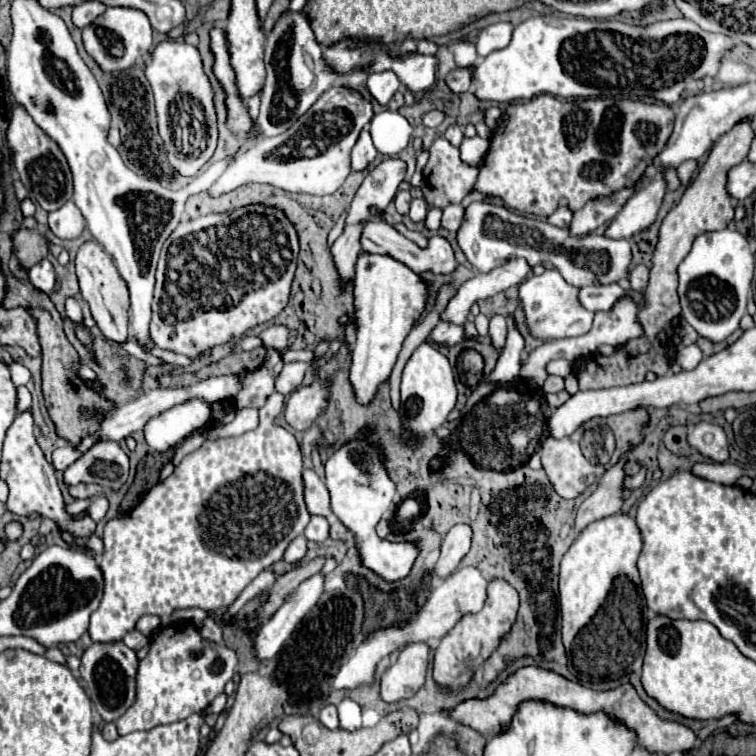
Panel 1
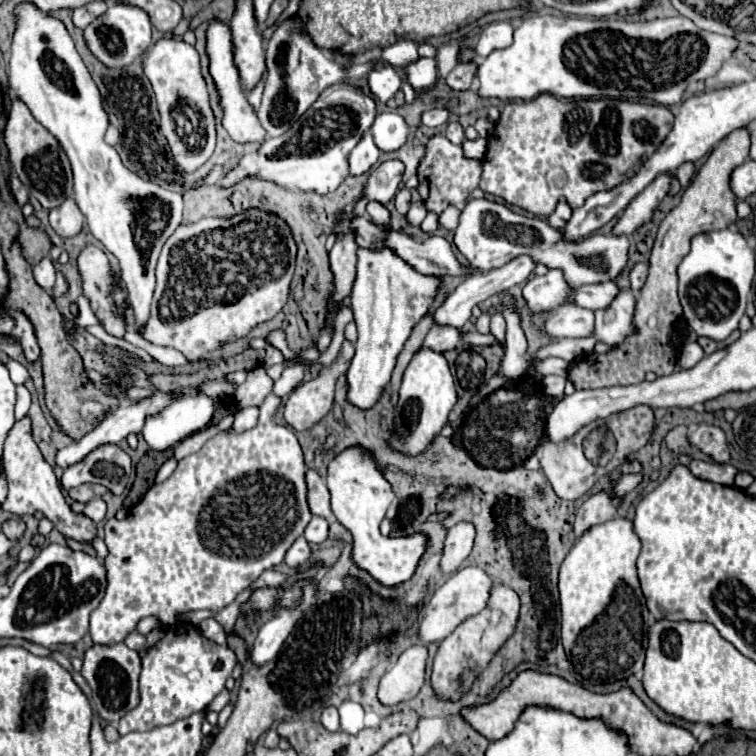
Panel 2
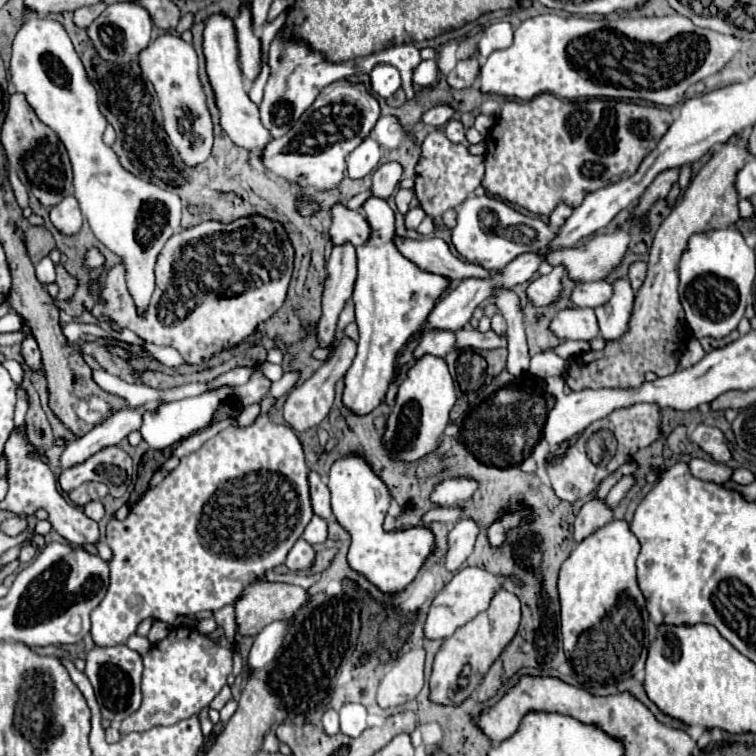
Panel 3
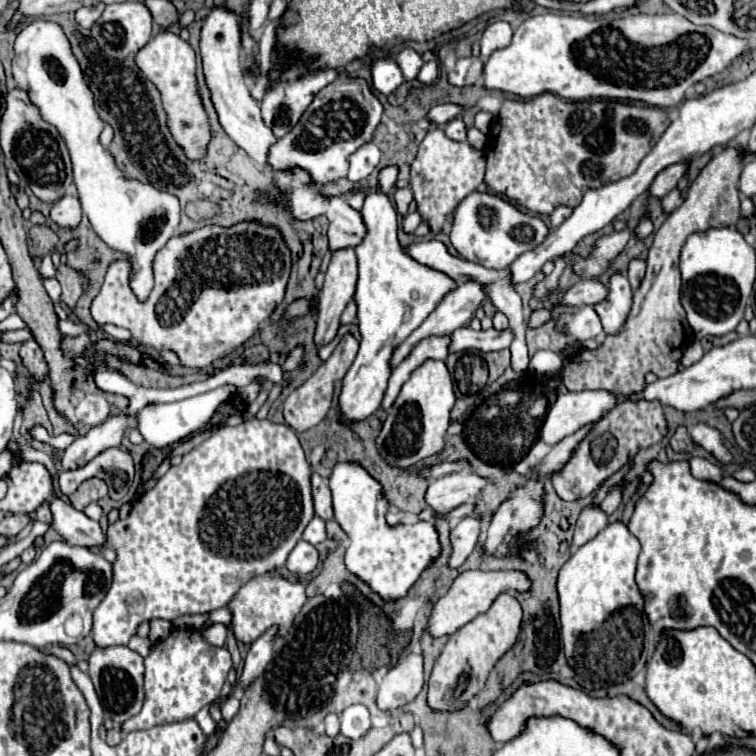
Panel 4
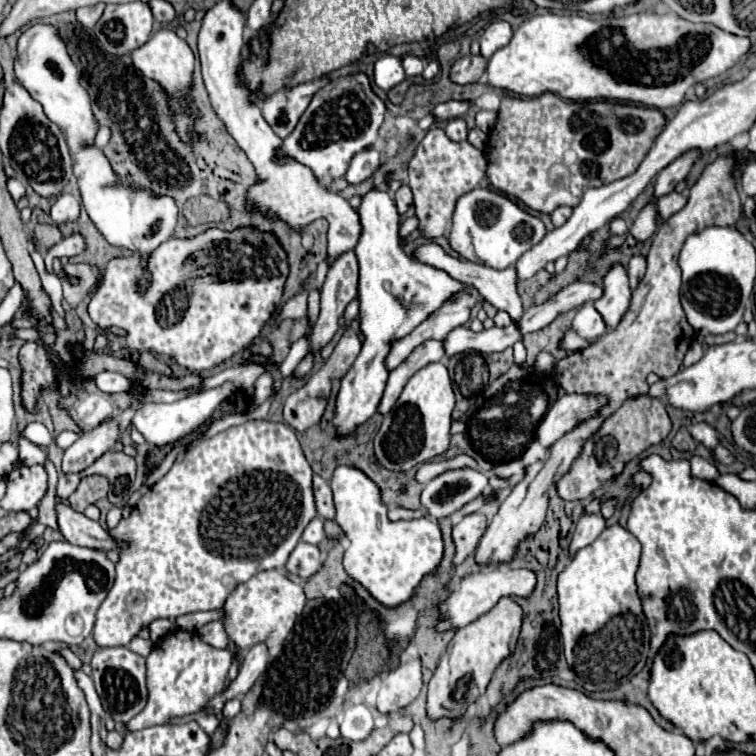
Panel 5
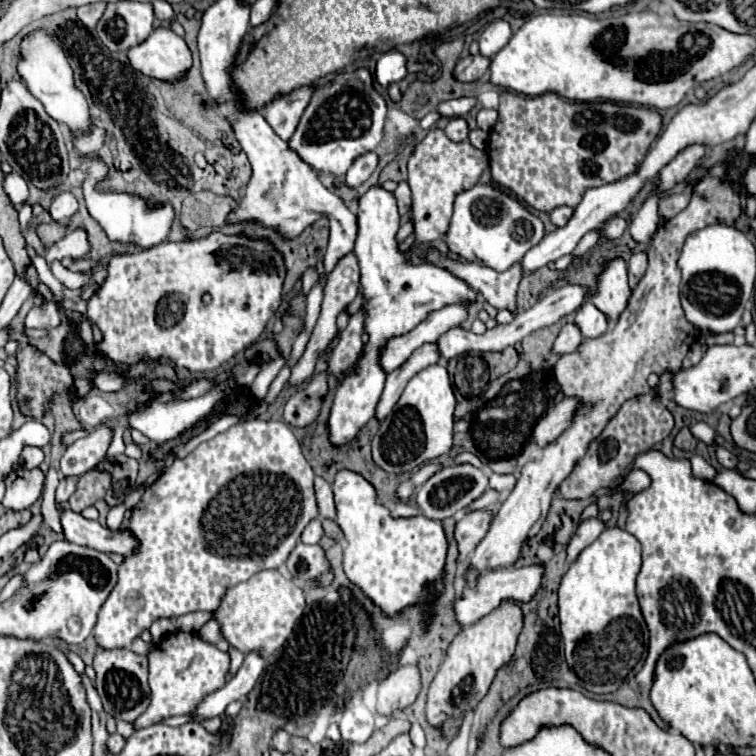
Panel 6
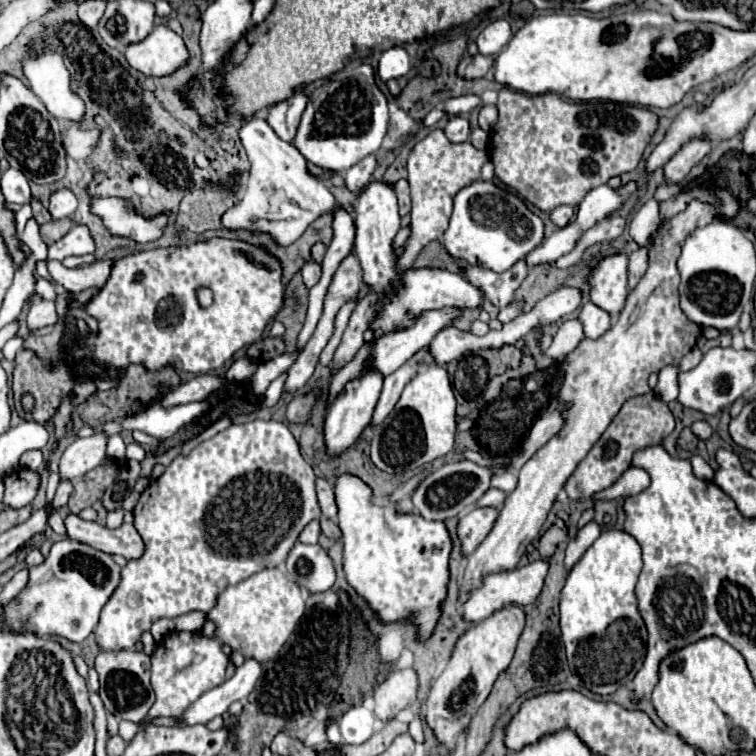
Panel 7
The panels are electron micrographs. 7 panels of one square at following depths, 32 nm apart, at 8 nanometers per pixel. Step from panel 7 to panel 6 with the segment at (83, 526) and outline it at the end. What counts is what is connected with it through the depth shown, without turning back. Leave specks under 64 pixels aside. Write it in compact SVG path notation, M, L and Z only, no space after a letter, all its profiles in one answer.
M70 508L62 510L60 524L66 540L78 546L88 546L100 552L116 552L122 556L132 554L136 548L136 538L130 532L112 532L94 520L86 520Z

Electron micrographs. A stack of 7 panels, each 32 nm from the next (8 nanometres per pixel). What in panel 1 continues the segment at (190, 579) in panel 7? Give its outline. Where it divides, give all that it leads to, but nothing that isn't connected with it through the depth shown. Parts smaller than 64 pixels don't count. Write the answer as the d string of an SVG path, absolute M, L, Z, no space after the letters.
M274 392L264 408L260 410L260 426L252 432L246 432L242 436L232 436L232 438L222 438L222 440L216 440L216 442L204 442L196 452L188 454L182 458L180 466L164 480L164 482L158 482L146 496L144 500L132 510L128 512L126 516L122 518L112 518L106 526L104 526L104 536L102 536L102 542L104 542L104 554L100 558L100 570L102 570L102 576L104 576L104 596L102 596L102 602L98 606L96 612L92 612L90 616L90 638L92 642L114 642L114 640L122 640L122 636L130 630L134 630L134 624L140 616L144 614L156 614L162 618L162 624L170 624L170 614L172 610L176 608L202 608L202 610L220 610L220 608L228 608L238 596L240 592L262 572L266 570L268 566L272 566L274 562L278 562L286 550L286 546L304 532L308 520L310 520L310 514L306 510L306 504L304 504L304 496L302 496L302 452L300 452L300 446L296 442L296 438L284 430L282 426L276 426L274 420L276 416L280 414L280 410L284 408L284 396L280 392Z

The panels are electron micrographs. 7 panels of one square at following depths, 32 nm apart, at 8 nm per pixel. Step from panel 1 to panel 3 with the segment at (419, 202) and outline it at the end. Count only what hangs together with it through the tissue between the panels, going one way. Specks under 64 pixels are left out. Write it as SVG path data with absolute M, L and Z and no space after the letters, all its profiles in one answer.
M414 206L408 214L406 214L406 228L418 228L420 222L424 220L426 212L420 206Z

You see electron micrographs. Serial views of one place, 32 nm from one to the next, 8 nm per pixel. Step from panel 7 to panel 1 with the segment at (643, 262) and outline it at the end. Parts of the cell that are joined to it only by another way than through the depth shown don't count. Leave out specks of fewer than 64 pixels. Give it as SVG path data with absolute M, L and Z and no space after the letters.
M636 266L632 272L630 272L630 286L638 292L642 292L646 286L648 286L648 276L650 276L650 270L646 266Z

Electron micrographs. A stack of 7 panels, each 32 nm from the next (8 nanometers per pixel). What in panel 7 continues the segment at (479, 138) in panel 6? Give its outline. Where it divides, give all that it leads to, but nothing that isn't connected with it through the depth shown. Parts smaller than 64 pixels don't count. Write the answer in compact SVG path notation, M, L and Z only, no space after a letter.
M482 128L472 130L472 134L470 134L470 142L472 142L474 148L478 148L478 150L486 150L486 148L488 148L488 132L484 132Z

